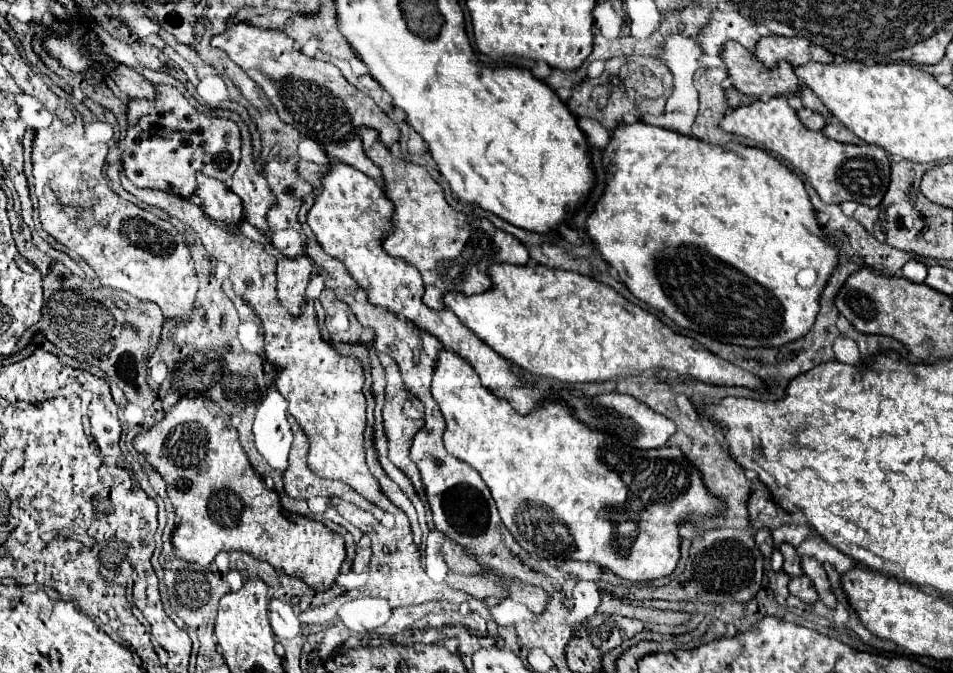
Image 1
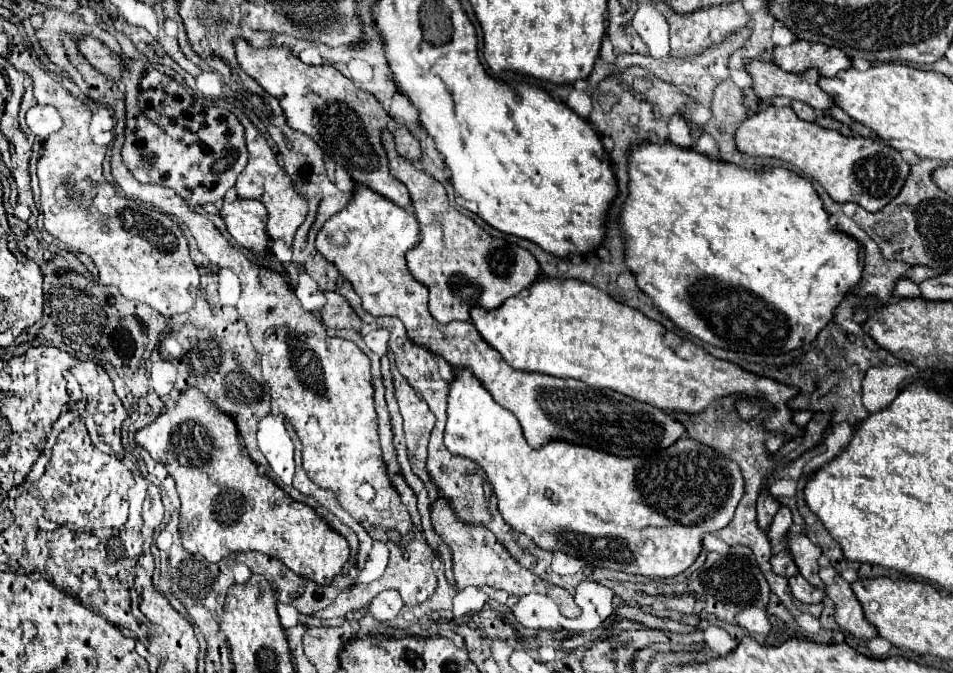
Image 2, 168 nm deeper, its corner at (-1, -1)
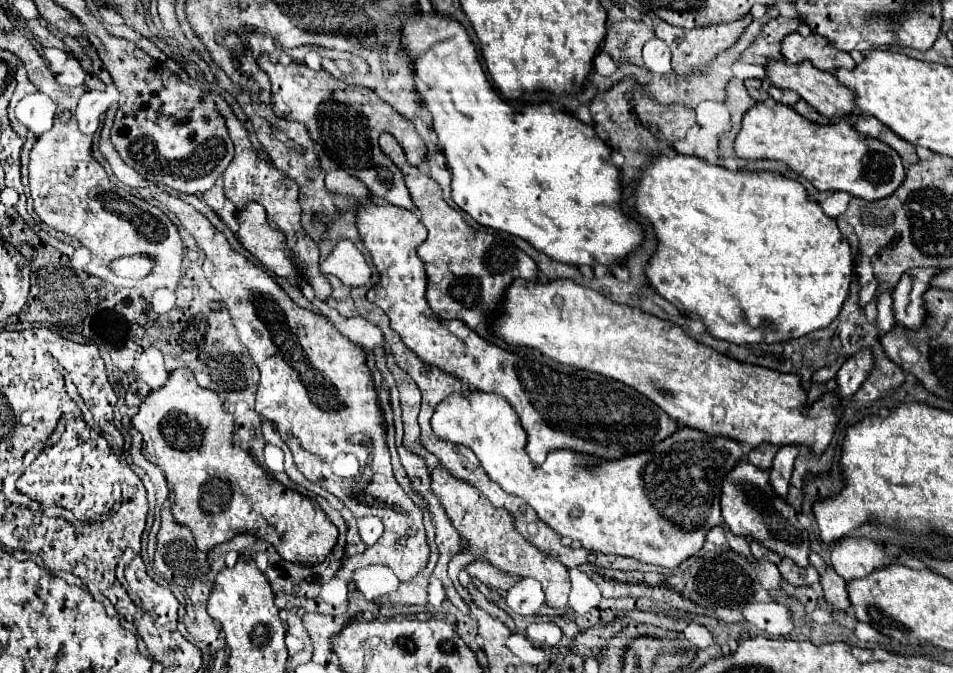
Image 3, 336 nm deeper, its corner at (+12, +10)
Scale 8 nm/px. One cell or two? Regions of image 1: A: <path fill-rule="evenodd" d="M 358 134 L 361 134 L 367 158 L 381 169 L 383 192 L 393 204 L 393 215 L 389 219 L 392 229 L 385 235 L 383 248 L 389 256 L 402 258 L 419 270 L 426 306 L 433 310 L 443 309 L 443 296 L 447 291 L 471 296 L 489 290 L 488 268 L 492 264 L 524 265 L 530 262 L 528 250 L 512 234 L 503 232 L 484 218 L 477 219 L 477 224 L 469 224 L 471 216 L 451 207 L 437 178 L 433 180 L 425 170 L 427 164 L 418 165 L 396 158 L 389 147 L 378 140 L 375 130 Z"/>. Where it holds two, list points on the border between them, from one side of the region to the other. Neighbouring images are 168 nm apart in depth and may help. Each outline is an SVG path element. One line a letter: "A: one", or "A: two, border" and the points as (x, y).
A: one

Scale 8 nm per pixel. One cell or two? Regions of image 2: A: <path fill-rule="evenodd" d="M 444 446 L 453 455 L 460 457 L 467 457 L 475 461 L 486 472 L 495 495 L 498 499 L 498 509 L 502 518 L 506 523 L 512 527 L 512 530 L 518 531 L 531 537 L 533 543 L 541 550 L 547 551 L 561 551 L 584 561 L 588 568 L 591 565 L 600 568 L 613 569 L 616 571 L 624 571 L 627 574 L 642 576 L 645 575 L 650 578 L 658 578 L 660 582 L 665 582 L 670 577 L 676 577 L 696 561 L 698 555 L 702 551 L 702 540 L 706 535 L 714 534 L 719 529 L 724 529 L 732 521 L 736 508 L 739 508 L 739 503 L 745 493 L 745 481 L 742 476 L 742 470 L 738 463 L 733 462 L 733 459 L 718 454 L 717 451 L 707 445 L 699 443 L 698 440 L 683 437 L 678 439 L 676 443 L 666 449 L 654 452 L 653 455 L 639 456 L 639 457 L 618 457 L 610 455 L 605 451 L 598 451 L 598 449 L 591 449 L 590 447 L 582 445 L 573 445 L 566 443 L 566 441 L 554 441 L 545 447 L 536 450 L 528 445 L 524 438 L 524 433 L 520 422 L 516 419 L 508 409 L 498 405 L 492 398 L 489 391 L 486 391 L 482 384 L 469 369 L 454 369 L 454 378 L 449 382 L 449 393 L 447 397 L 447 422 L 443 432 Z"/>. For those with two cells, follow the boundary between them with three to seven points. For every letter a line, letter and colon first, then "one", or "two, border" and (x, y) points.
A: one

